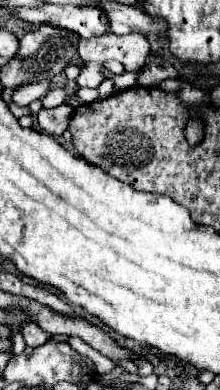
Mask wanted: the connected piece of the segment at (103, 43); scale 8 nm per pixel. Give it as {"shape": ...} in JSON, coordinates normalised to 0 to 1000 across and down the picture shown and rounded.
{"shape":[[[586,85],[586,90],[459,90],[441,100],[377,100],[359,105],[359,146],[432,162],[468,162],[486,151],[541,156],[559,172],[623,172],[641,177],[659,167],[659,151],[677,141],[677,105],[641,85]]]}

